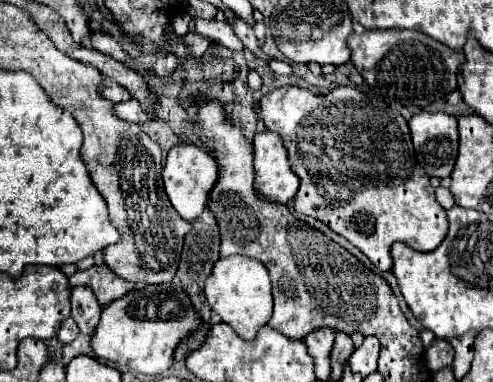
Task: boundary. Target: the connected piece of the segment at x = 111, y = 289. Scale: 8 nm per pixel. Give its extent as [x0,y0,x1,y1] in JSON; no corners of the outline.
[70,265,134,305]

